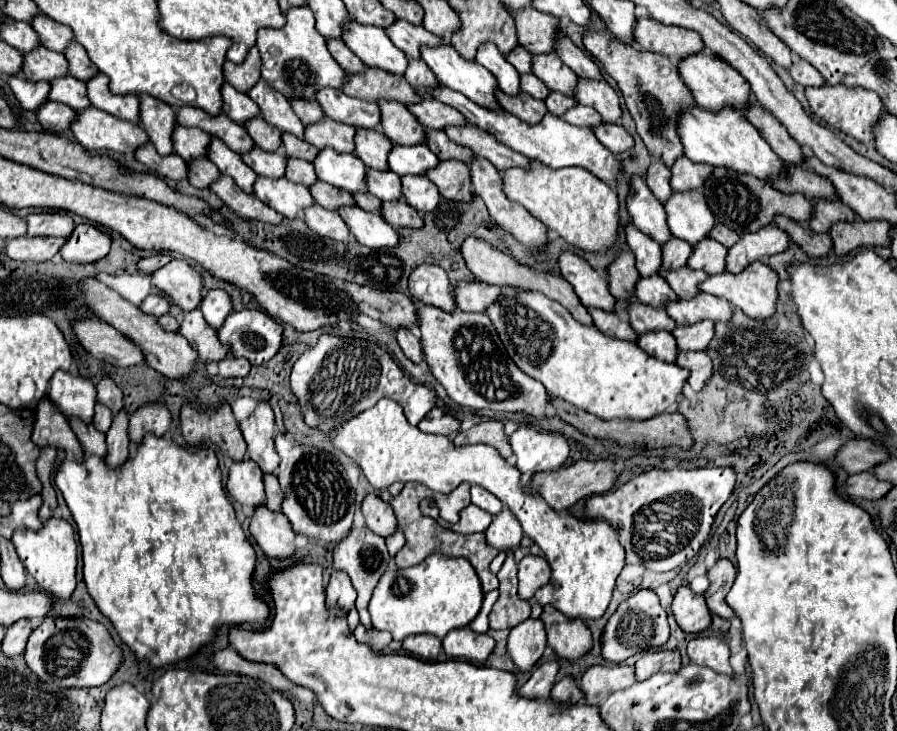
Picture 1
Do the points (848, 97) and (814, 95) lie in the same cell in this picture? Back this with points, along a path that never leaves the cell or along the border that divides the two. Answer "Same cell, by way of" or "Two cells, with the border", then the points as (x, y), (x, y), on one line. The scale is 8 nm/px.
Same cell, by way of (831, 93)

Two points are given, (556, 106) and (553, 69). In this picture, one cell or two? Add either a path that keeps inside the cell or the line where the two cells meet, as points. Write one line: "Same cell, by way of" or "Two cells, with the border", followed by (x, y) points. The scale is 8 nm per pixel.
Two cells, with the border (550, 91), (559, 92), (559, 94), (562, 94), (566, 97), (575, 97)

